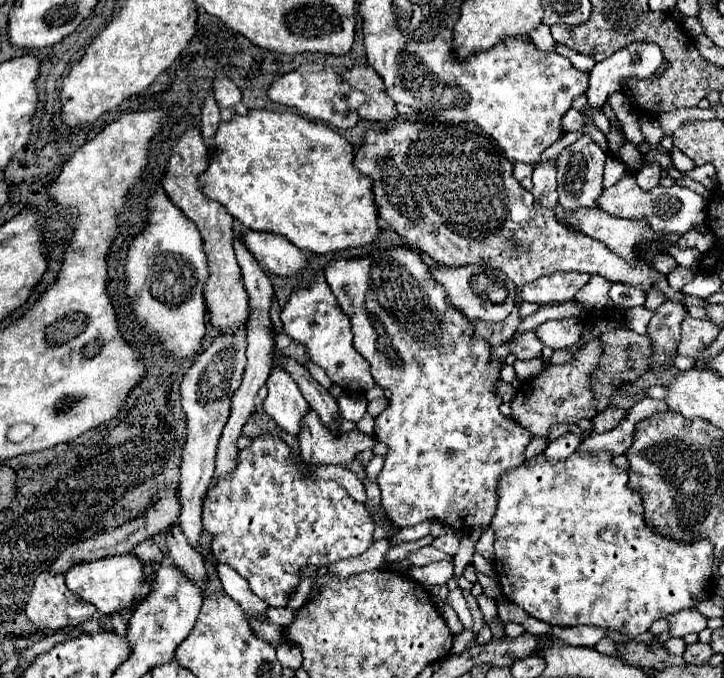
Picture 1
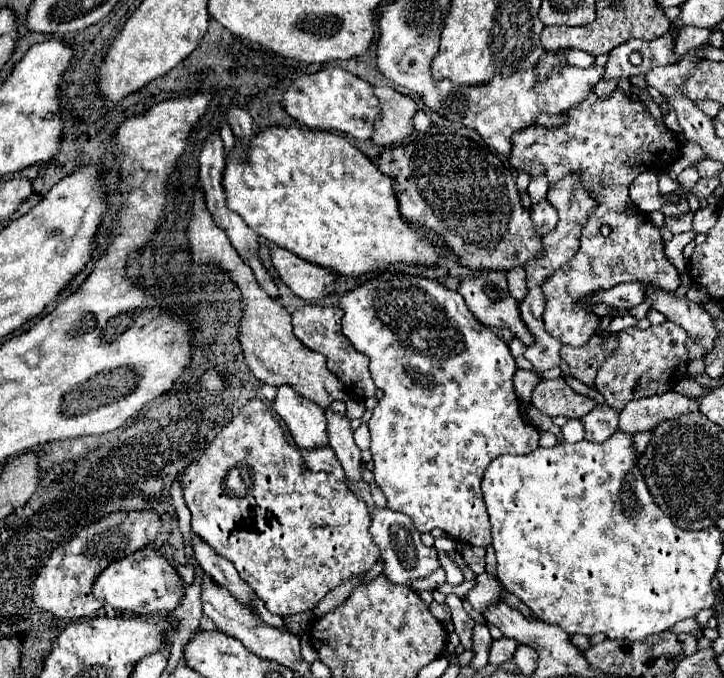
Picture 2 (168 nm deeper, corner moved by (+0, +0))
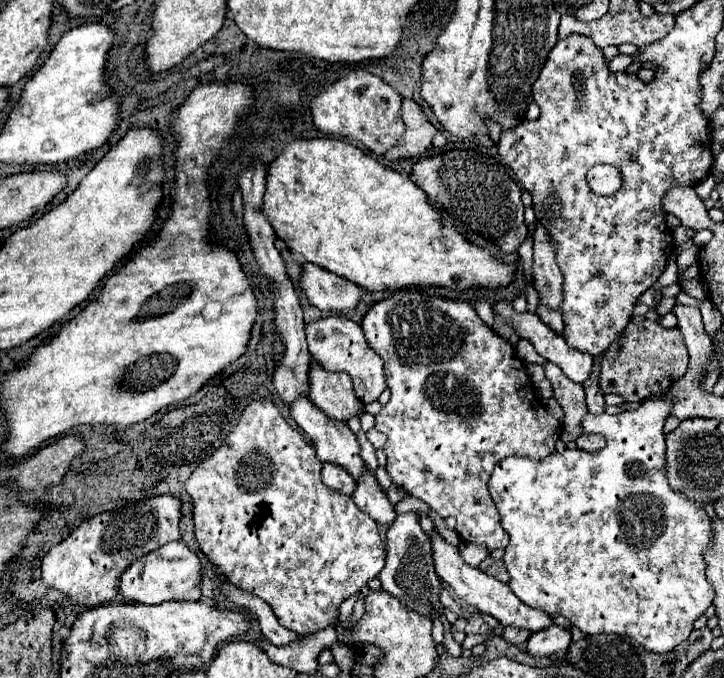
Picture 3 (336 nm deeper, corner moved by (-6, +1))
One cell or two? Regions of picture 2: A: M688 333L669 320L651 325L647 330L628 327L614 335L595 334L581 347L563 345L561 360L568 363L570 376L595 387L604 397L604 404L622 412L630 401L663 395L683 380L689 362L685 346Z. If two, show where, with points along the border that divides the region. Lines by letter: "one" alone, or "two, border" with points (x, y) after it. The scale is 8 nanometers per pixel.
A: two, border (617, 334), (617, 346), (597, 369), (593, 382), (595, 386)

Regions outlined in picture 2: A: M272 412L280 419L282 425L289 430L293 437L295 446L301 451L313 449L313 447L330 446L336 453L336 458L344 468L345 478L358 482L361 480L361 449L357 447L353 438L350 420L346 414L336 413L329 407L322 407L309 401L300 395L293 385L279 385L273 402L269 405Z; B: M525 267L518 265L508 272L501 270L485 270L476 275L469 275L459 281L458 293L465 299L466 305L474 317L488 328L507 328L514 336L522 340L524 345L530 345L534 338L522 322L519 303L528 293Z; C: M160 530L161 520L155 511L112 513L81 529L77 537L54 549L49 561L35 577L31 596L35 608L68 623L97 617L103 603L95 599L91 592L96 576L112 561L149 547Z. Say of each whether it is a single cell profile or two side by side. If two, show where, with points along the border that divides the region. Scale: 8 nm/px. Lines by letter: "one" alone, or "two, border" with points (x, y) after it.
A: two, border (324, 409), (323, 415), (329, 445)
B: two, border (506, 273), (507, 290), (519, 302)
C: one

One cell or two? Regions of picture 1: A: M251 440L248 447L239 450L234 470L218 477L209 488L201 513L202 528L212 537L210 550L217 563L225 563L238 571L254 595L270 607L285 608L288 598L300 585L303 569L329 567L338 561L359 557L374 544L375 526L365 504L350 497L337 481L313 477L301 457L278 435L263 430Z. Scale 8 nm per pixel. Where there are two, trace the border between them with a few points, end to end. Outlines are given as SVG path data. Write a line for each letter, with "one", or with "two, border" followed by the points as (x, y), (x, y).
A: one

